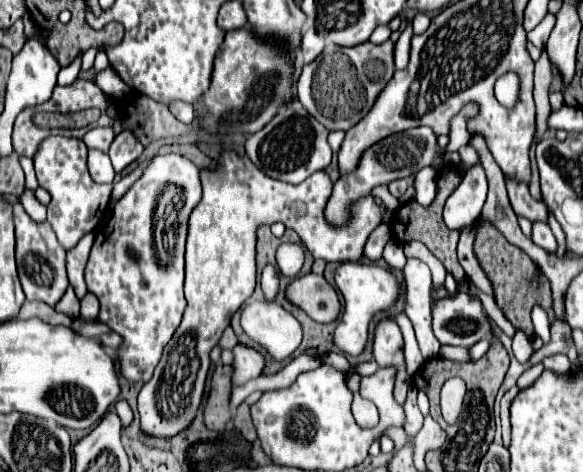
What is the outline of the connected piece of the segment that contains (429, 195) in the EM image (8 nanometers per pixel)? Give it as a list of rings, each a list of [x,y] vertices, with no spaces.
[[[424,167],[416,173],[416,201],[420,205],[432,205],[436,197],[436,169]]]

